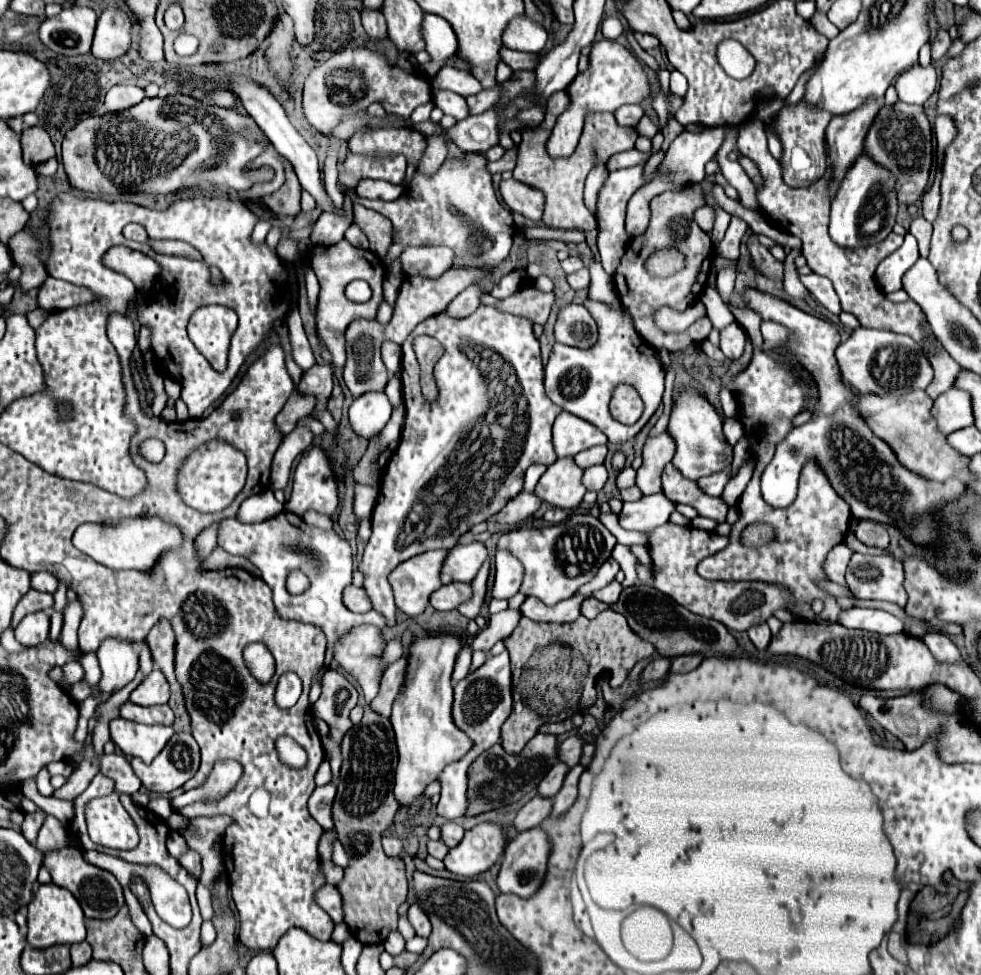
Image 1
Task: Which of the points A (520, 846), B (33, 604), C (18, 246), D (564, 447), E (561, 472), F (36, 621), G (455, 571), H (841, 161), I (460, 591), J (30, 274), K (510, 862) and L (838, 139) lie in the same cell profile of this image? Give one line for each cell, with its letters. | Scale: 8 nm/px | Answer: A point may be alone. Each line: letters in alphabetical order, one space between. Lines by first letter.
A K
B
C J
D
E
F
G
H L
I

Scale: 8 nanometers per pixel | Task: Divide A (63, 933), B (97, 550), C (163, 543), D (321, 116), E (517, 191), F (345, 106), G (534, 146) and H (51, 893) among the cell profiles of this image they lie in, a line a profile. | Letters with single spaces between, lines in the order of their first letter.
A H
B C
D F
E
G

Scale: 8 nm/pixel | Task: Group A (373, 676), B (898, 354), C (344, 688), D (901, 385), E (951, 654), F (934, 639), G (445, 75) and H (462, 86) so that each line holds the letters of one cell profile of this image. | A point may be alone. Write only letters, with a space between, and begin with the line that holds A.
A
B D
C
E F
G H

